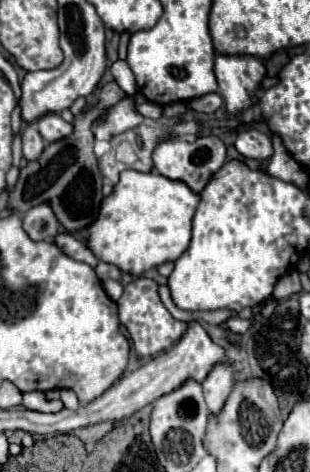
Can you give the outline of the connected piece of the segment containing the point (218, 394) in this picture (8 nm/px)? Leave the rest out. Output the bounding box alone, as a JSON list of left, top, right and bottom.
[202,362,234,414]

